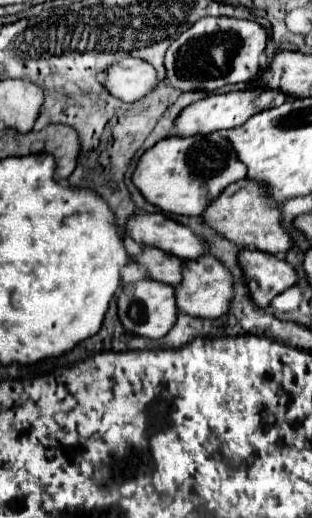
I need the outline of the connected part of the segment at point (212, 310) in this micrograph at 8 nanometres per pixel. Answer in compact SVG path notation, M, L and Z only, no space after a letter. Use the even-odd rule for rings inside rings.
M203 255L203 259L185 261L183 269L185 269L183 281L175 291L179 309L183 313L193 317L203 317L203 319L217 319L231 309L231 301L235 297L235 281L231 271L217 257Z

